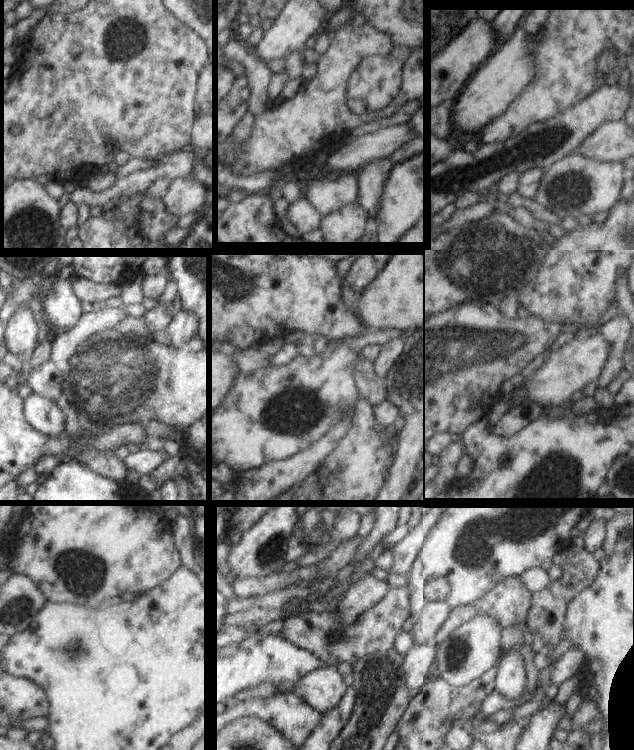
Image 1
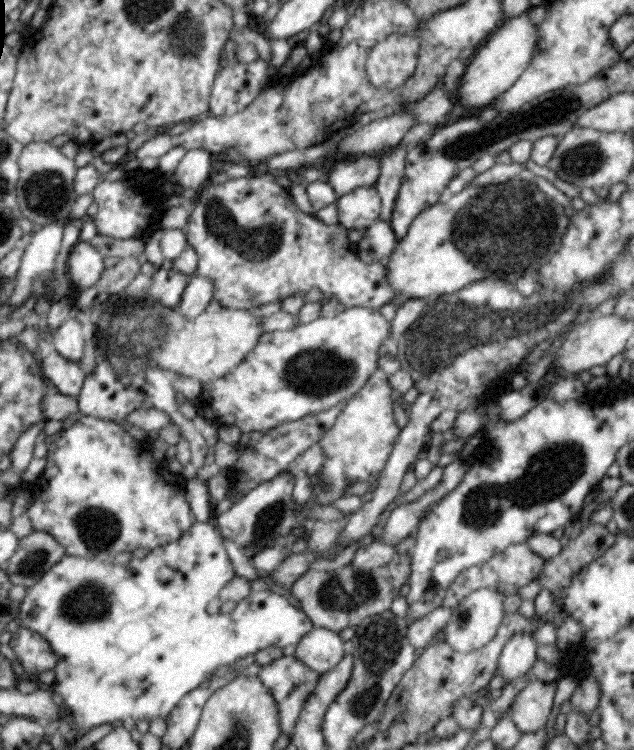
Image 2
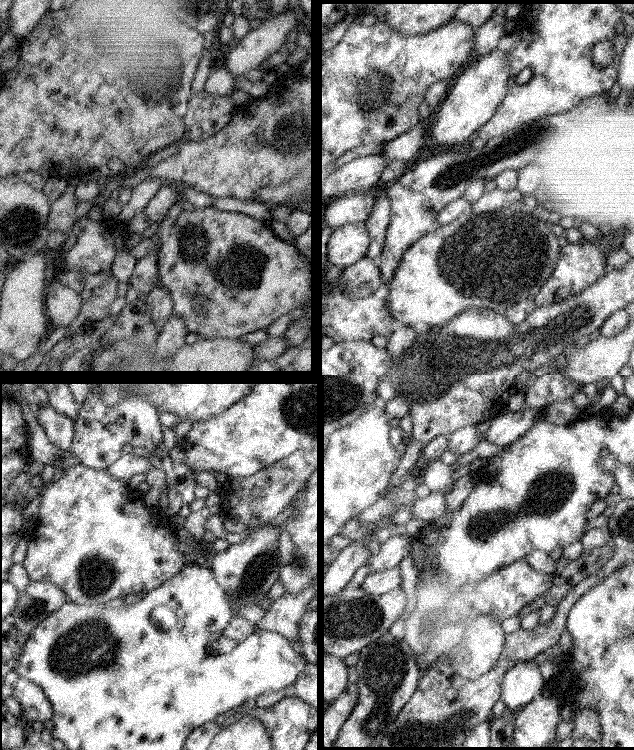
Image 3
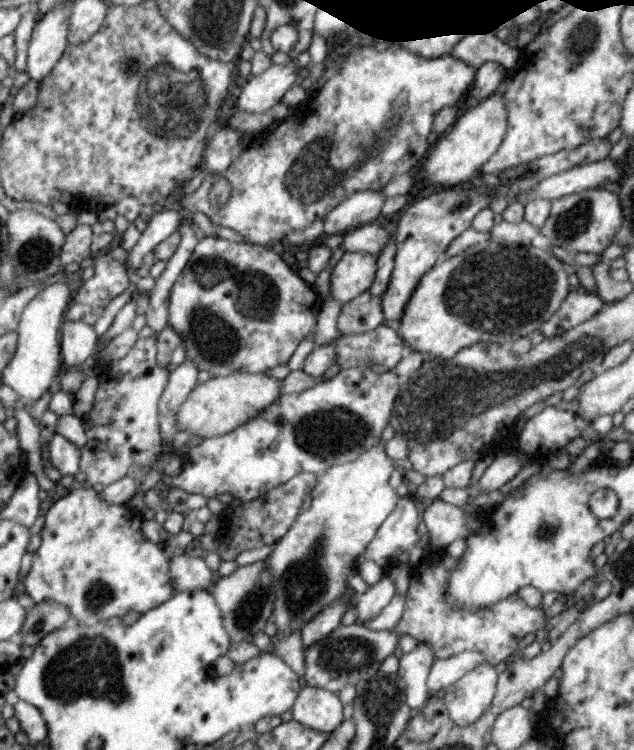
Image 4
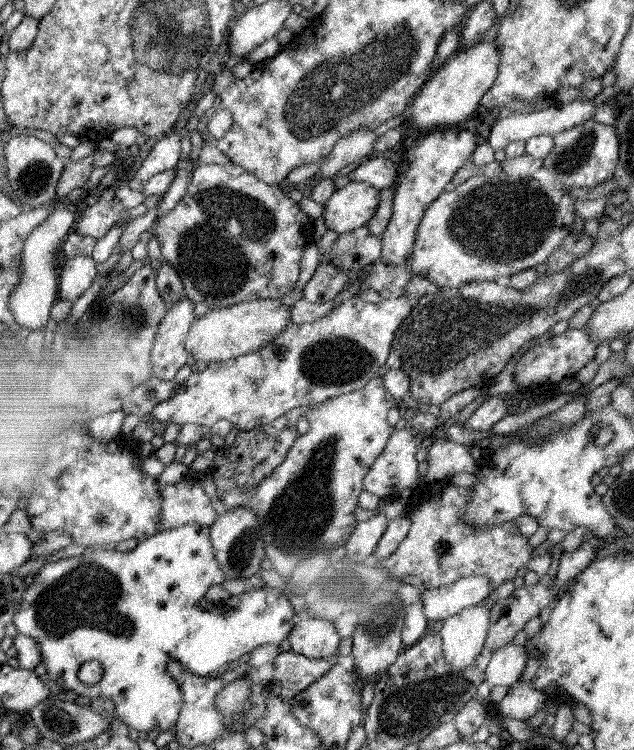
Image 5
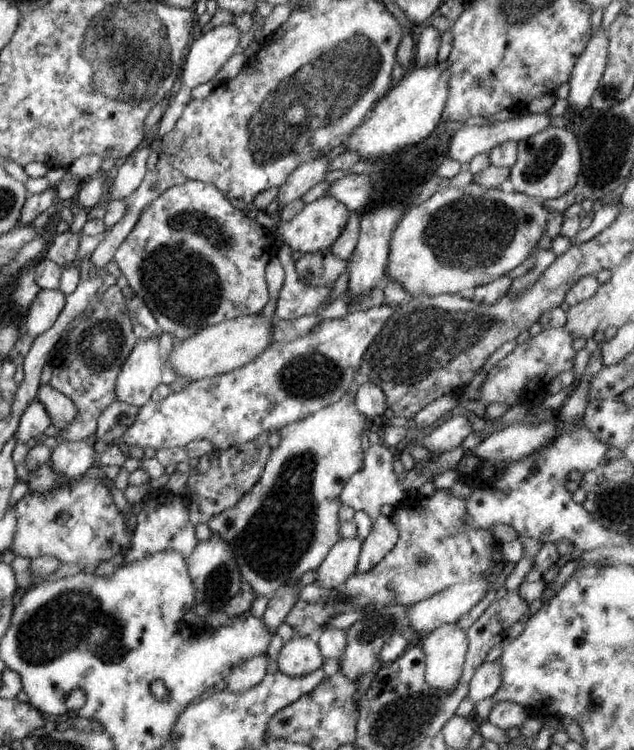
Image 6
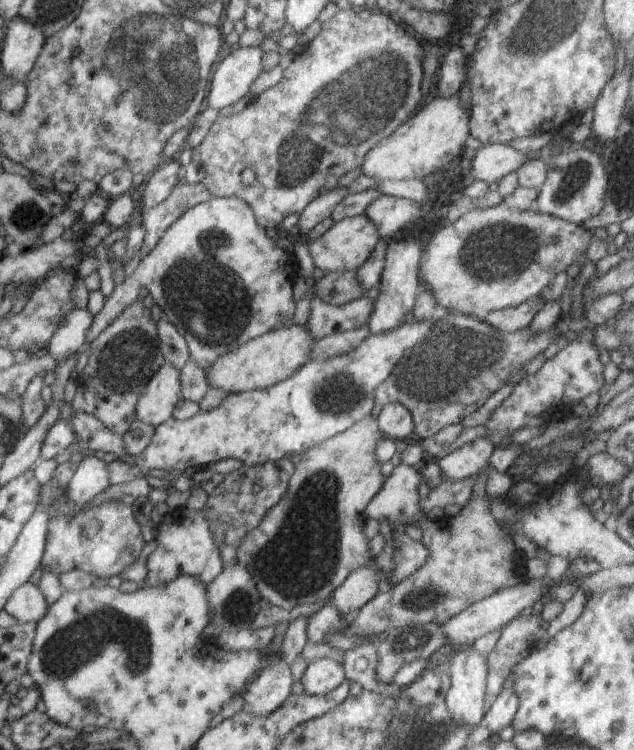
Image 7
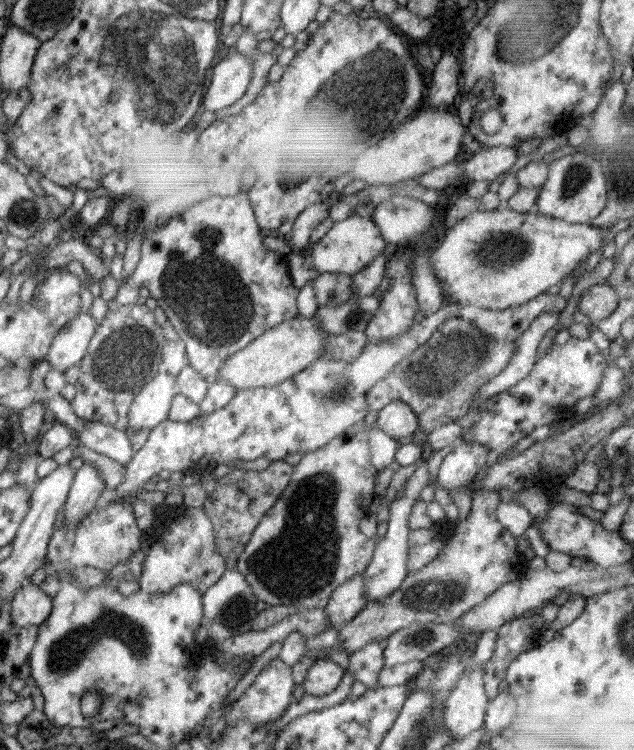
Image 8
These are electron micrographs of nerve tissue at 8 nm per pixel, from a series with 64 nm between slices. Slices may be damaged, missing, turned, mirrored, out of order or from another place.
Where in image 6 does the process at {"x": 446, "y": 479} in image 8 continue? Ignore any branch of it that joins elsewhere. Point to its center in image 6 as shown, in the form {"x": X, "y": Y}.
{"x": 452, "y": 434}

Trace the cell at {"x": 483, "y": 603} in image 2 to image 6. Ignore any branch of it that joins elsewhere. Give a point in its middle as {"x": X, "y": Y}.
{"x": 445, "y": 649}

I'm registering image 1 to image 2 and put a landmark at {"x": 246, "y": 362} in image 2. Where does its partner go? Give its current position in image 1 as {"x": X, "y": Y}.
{"x": 233, "y": 401}

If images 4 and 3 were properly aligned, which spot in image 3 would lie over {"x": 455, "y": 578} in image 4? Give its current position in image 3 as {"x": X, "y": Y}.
{"x": 459, "y": 539}

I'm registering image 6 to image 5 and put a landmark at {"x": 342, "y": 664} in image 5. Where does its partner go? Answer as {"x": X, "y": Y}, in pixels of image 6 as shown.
{"x": 325, "y": 681}

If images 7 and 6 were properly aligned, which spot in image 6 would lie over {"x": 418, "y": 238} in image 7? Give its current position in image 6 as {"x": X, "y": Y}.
{"x": 391, "y": 219}

